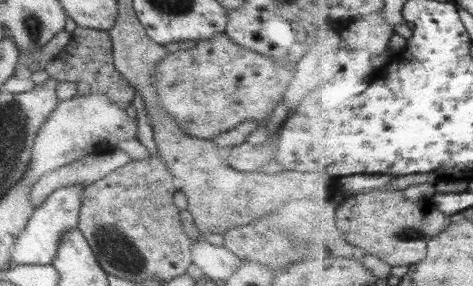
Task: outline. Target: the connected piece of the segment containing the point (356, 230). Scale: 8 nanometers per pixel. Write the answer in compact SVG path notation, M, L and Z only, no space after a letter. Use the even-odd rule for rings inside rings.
M375 189L365 191L355 195L341 196L339 202L343 202L337 208L337 225L343 237L351 244L355 244L359 248L365 249L369 254L379 257L391 266L407 266L410 267L417 262L427 258L428 244L431 238L435 238L437 234L441 234L449 224L452 224L451 218L447 218L447 214L440 212L434 207L431 199L422 199L410 202L402 191L385 191Z

